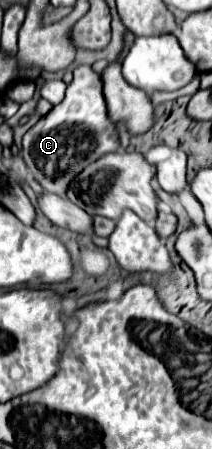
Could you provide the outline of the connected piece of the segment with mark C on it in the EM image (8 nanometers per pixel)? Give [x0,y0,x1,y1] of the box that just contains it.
[23,64,119,196]

